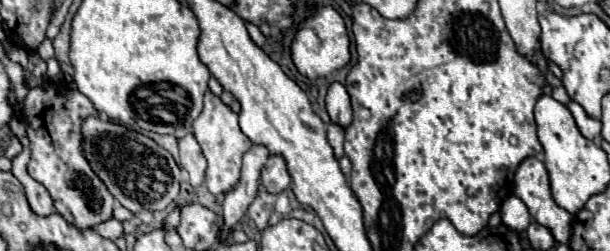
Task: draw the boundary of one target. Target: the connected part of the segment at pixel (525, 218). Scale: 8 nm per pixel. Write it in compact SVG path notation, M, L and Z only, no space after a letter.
M508 196L504 200L504 204L500 208L500 216L502 216L502 222L518 234L524 234L530 224L530 212L518 196Z

